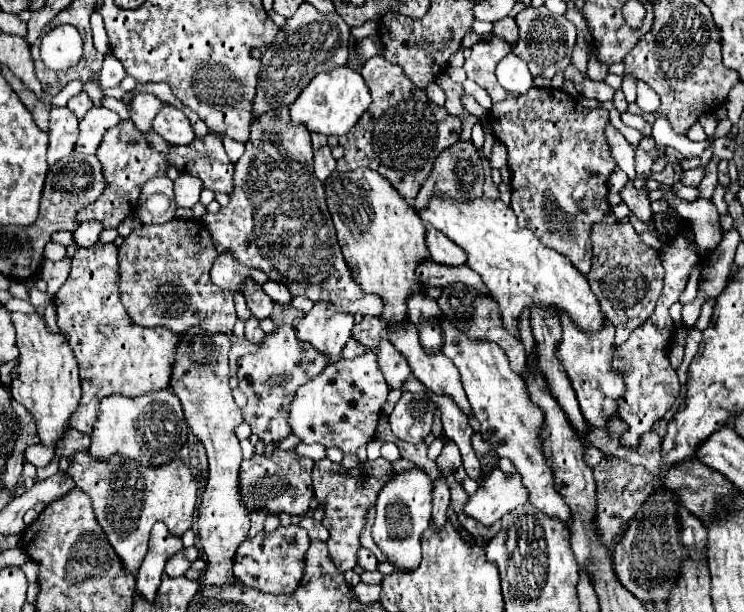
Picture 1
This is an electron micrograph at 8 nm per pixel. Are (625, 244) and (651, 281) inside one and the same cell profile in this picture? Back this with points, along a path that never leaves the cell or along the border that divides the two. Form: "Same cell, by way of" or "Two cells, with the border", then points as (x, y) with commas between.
Same cell, by way of (638, 263)

